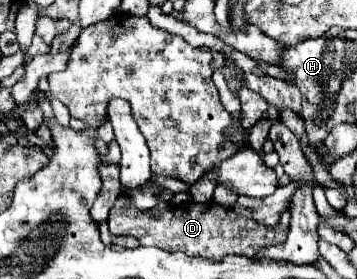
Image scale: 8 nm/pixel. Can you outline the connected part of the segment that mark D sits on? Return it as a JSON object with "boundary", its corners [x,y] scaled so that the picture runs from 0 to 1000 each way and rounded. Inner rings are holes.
{"boundary":[[[336,695],[336,710],[308,753],[303,810],[314,846],[375,846],[387,853],[392,875],[426,875],[476,903],[499,889],[504,903],[527,903],[532,918],[566,918],[566,925],[622,925],[625,896],[669,896],[669,903],[683,896],[700,925],[709,925],[728,889],[801,860],[807,796],[812,796],[807,760],[790,767],[784,796],[768,817],[728,810],[728,796],[706,796],[650,760],[655,760],[650,746],[627,746],[599,724],[577,724],[577,731],[521,724],[454,753],[448,781],[426,781],[420,753],[381,746],[359,695]]]}

